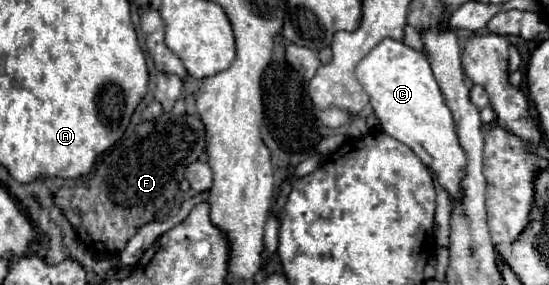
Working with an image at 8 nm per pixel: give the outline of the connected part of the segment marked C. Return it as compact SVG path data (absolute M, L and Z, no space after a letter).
M384 39L358 63L356 79L368 93L382 131L408 145L422 159L422 163L436 173L438 183L448 191L448 195L458 199L466 155L458 143L450 109L442 99L426 55L404 45L402 41Z

